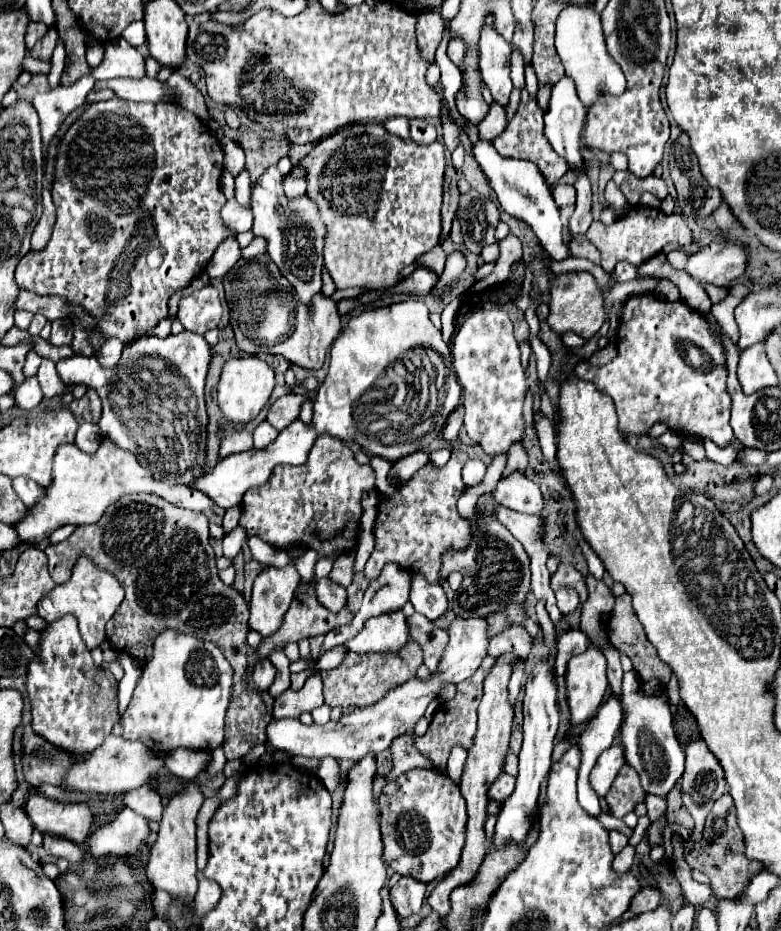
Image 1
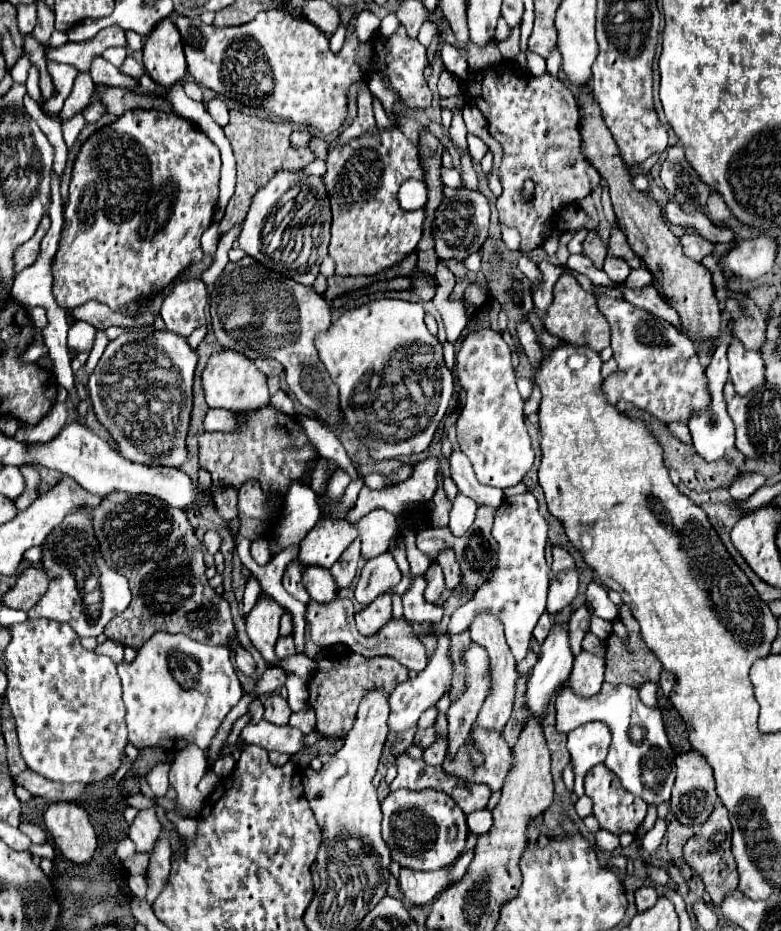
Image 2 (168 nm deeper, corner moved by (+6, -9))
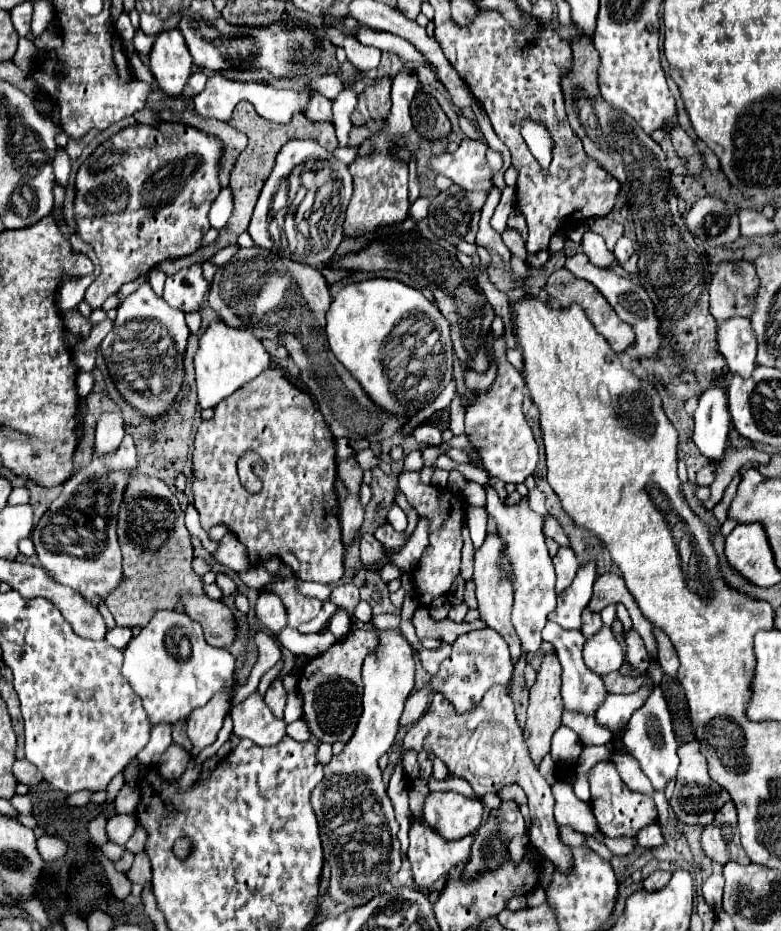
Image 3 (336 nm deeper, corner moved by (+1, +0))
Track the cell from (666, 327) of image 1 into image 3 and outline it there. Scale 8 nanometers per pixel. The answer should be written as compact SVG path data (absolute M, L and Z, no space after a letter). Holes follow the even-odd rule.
M577 252L575 256L567 258L565 268L571 270L577 278L583 278L587 282L591 282L605 298L607 302L613 306L613 310L617 312L617 316L627 322L633 330L635 330L635 342L627 348L625 354L629 354L631 358L651 358L657 354L657 350L661 348L661 336L659 336L659 320L655 316L655 308L653 302L649 300L647 292L643 290L643 286L639 282L627 280L619 274L615 274L613 270L599 270L597 266L591 266L589 258L583 252Z

